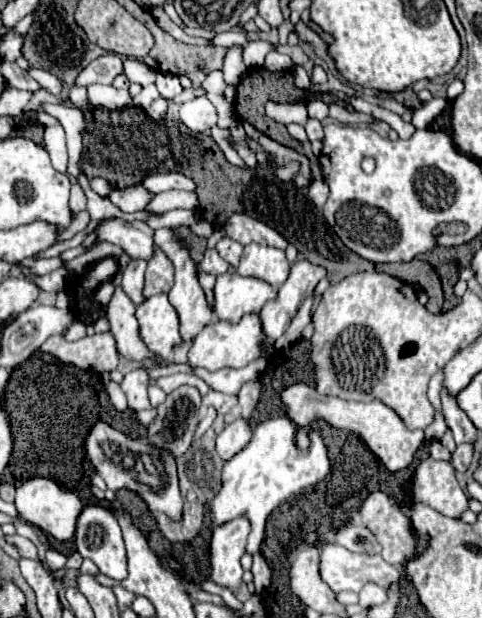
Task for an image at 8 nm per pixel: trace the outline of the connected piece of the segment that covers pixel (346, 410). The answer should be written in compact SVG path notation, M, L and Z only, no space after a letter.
M295 383L295 385L289 385L287 389L283 389L281 403L283 403L285 415L297 427L295 443L297 443L299 449L309 447L311 423L317 421L317 419L323 419L333 429L349 429L349 431L357 433L367 443L367 447L385 463L385 467L389 471L405 469L413 461L413 455L419 449L419 445L425 441L425 435L423 435L421 429L409 431L403 425L403 421L397 417L397 413L393 409L389 409L387 405L383 405L381 401L369 401L369 403L345 401L345 399L339 399L339 397L321 395L321 393L317 393L313 387L305 385L305 383Z

